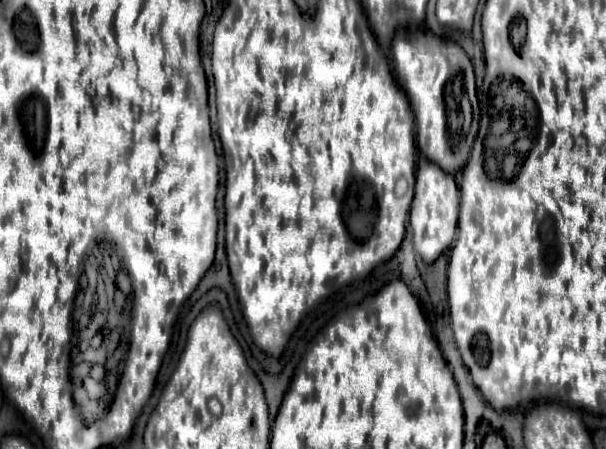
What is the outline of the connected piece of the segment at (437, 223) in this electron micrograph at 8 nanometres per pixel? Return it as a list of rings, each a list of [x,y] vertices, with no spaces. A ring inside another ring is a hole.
[[[425,158],[417,166],[417,186],[411,204],[409,226],[413,230],[413,248],[425,264],[433,264],[447,248],[453,246],[459,214],[459,188],[453,174],[443,174],[439,166],[431,166]]]

